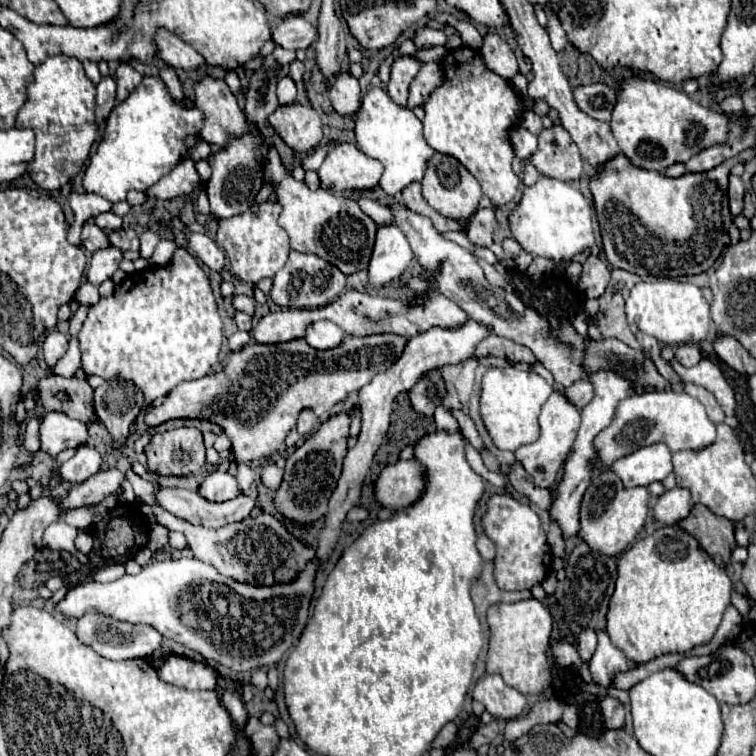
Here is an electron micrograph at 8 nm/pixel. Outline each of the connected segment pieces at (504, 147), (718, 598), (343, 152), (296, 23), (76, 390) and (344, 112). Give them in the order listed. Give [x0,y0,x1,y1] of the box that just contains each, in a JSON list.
[[423,48,523,206],[607,526,733,664],[317,144,383,190],[273,16,317,50],[37,374,93,422],[329,72,361,118]]

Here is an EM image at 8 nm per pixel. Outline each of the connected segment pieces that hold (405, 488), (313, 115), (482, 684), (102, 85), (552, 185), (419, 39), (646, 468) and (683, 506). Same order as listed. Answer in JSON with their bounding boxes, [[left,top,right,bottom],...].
[[375,460,425,510],[269,102,323,152],[473,674,527,720],[95,76,117,124],[507,178,595,262],[413,28,447,48],[613,444,673,486],[653,488,693,524]]

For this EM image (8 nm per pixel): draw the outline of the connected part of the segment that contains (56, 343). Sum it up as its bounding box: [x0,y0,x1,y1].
[43,332,67,368]

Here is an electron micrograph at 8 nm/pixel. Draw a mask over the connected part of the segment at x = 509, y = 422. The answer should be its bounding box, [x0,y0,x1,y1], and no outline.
[481,368,553,450]

